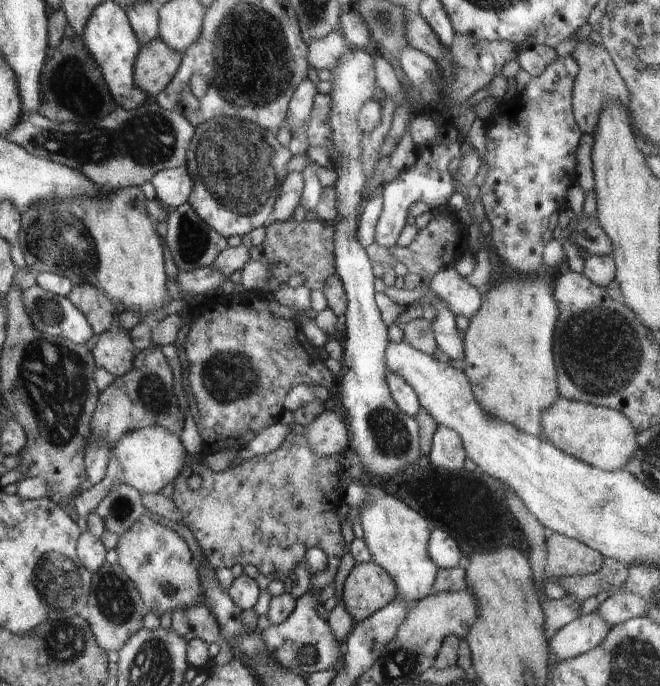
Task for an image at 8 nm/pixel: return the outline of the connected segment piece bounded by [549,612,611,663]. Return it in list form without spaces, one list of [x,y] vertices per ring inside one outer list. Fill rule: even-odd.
[[[592,612],[586,616],[577,617],[573,622],[558,630],[549,640],[549,650],[556,657],[556,663],[571,660],[597,648],[610,630],[611,626],[599,616],[599,613]]]

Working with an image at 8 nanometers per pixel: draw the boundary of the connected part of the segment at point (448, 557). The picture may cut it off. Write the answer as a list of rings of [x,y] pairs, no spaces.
[[[432,528],[427,552],[438,569],[452,569],[463,563],[458,544],[444,530]]]

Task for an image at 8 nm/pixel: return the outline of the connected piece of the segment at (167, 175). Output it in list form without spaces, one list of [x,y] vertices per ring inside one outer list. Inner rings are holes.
[[[186,166],[163,169],[152,178],[151,183],[156,189],[157,199],[168,210],[189,203],[193,183]]]

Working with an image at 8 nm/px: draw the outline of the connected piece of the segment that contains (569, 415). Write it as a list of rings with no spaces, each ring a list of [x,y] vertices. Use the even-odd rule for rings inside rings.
[[[560,397],[539,415],[539,422],[542,438],[565,454],[598,469],[623,469],[636,453],[638,434],[624,414],[609,407]]]

